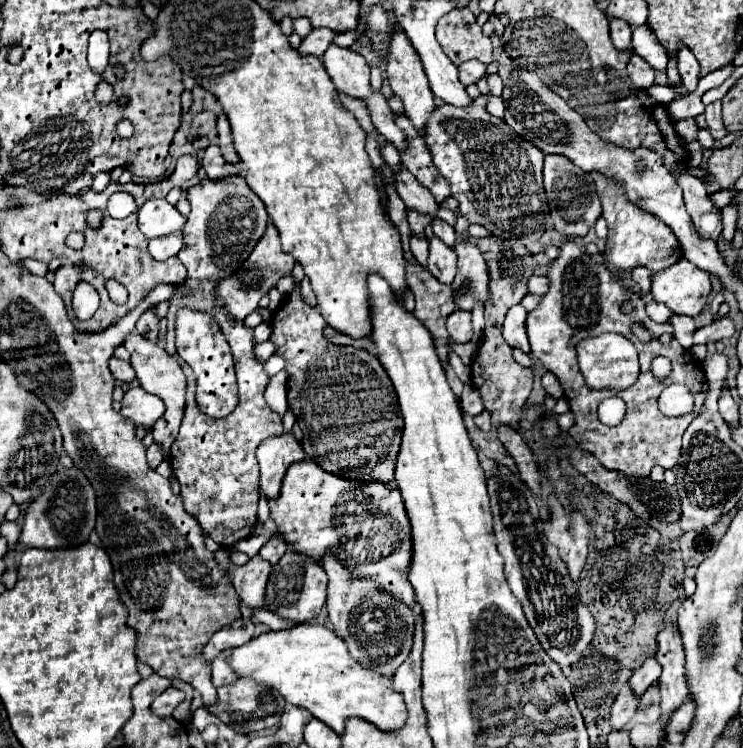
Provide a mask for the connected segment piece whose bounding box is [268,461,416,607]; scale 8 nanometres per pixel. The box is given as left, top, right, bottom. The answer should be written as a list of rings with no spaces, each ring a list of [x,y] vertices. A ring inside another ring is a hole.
[[[300,461],[288,467],[284,475],[284,483],[280,489],[280,497],[270,503],[270,517],[274,519],[278,533],[286,539],[288,549],[298,551],[322,561],[324,555],[338,555],[354,575],[360,579],[372,579],[386,593],[404,599],[408,607],[416,605],[414,587],[408,581],[408,569],[412,561],[412,531],[410,519],[406,515],[402,495],[394,481],[378,483],[378,481],[360,481],[360,479],[342,479],[340,475],[322,471],[314,461]]]

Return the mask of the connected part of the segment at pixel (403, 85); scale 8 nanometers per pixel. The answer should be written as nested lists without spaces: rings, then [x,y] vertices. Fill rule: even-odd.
[[[398,29],[398,31],[392,35],[392,39],[390,39],[390,51],[388,51],[388,67],[386,67],[386,73],[388,73],[388,81],[390,81],[390,87],[392,87],[394,95],[402,99],[406,117],[408,117],[408,119],[412,121],[412,125],[416,127],[418,135],[424,137],[426,121],[430,119],[430,115],[432,115],[434,109],[436,109],[436,105],[434,105],[434,95],[432,95],[432,91],[430,91],[428,77],[426,77],[426,73],[424,73],[422,61],[420,61],[416,49],[412,47],[412,43],[408,41],[408,37],[404,35],[402,29]]]

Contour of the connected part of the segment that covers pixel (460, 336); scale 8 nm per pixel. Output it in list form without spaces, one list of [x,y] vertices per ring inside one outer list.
[[[454,311],[446,319],[446,329],[452,343],[468,343],[472,339],[472,325],[470,325],[470,311]]]

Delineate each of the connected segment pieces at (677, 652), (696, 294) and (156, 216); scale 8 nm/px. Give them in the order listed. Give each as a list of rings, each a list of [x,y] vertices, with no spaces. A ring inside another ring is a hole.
[[[676,625],[664,627],[658,637],[658,653],[656,659],[662,665],[660,675],[660,693],[662,693],[662,719],[666,725],[666,719],[670,713],[680,707],[688,699],[688,685],[686,685],[686,671],[684,671],[684,647],[680,639],[680,631]]]
[[[680,259],[678,263],[662,269],[662,271],[652,271],[652,297],[660,303],[664,303],[668,309],[672,309],[678,315],[698,315],[702,311],[702,307],[706,305],[706,297],[712,289],[710,285],[710,277],[706,271],[694,267],[694,263],[690,263],[688,259]]]
[[[150,199],[138,209],[138,223],[140,231],[148,239],[154,239],[180,231],[186,223],[186,217],[166,199]]]

